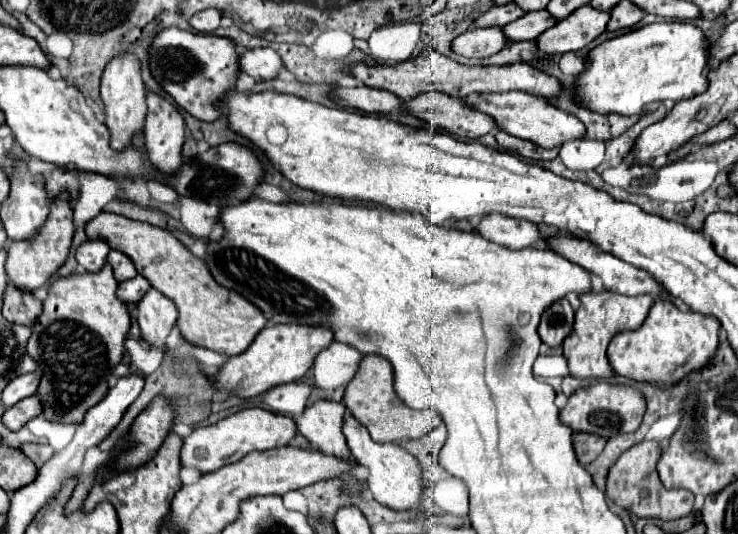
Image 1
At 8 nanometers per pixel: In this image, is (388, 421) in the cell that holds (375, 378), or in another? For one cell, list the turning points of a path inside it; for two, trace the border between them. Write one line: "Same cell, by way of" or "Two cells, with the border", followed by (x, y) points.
Same cell, by way of (382, 400)

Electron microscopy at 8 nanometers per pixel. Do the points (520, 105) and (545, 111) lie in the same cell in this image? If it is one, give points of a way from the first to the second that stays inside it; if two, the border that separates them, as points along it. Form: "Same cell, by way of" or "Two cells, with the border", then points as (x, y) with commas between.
Same cell, by way of (522, 114)

